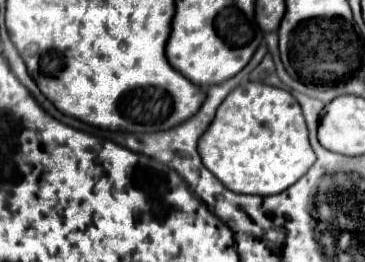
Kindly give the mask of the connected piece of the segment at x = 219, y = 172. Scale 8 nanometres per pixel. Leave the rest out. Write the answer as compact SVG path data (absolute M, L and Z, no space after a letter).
M244 82L228 94L214 122L202 134L198 152L204 166L228 190L238 194L278 194L298 182L316 162L296 98L262 82Z

